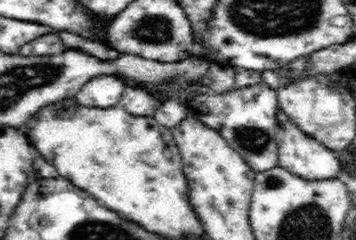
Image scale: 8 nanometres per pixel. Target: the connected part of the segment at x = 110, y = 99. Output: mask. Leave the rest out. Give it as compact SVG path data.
M94 76L90 82L81 86L78 92L78 102L82 106L96 108L116 107L124 92L124 82L116 76Z

